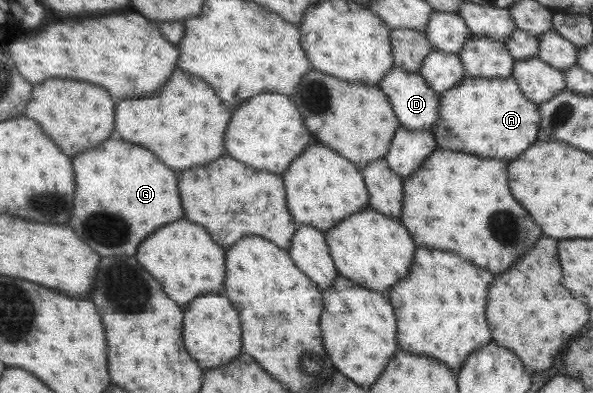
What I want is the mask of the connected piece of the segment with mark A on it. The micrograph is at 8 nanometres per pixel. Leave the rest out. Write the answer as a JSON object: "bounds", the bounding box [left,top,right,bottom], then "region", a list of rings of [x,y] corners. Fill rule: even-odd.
{"bounds":[430,74,540,162],"region":[[[466,74],[455,87],[440,94],[439,116],[430,131],[442,149],[510,162],[538,140],[540,124],[539,105],[523,93],[513,76],[482,78]]]}

